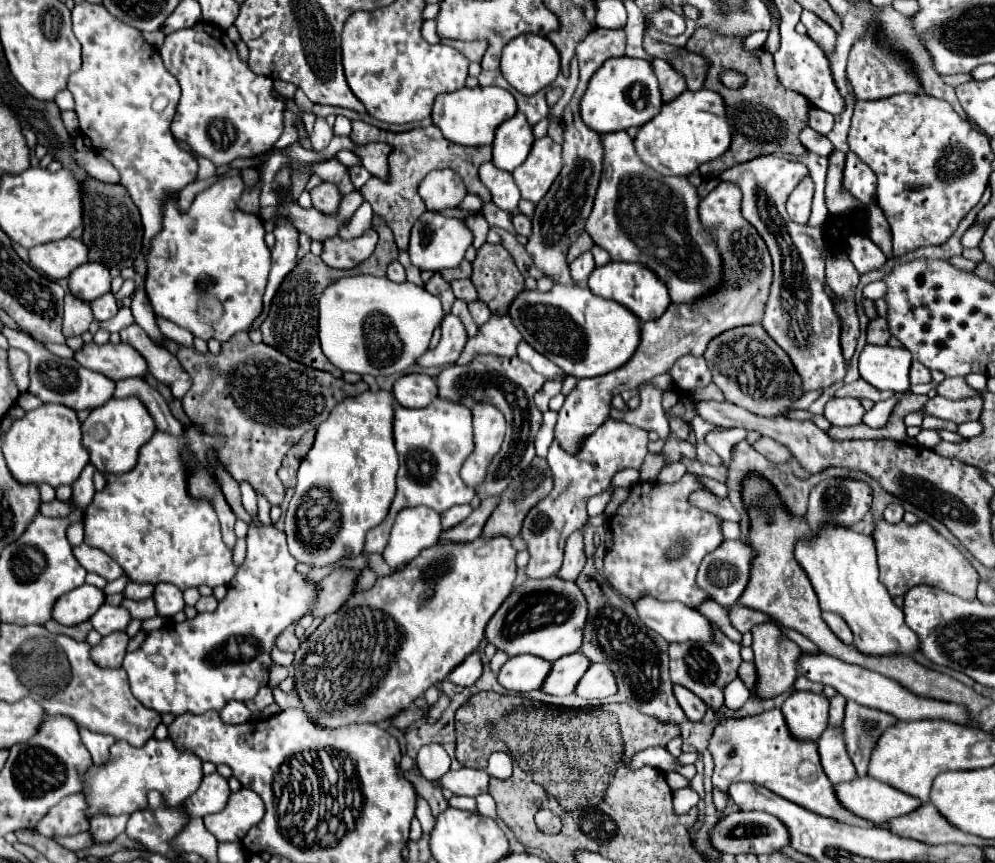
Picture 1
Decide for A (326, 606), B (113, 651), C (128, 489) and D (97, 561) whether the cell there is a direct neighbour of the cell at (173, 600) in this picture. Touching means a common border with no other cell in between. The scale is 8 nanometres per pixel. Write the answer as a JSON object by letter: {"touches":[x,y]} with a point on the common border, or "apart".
{"A":"apart","B":"apart","C":{"touches":[171,583]},"D":"apart"}

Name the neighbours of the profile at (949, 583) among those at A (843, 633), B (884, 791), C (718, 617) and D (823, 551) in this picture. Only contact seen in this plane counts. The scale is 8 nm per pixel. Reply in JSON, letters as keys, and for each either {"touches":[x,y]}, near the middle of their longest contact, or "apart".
{"A":"apart","B":"apart","C":"apart","D":{"touches":[878,568]}}

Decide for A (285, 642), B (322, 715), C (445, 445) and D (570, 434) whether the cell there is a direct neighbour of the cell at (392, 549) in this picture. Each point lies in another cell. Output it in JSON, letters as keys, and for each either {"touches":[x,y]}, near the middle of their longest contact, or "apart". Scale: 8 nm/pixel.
{"A":"apart","B":{"touches":[420,552]},"C":{"touches":[398,513]},"D":"apart"}

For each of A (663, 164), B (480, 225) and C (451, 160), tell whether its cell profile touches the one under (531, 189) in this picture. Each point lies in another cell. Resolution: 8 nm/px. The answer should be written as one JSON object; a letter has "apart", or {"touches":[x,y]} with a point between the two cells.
{"A":"apart","B":"apart","C":"apart"}

